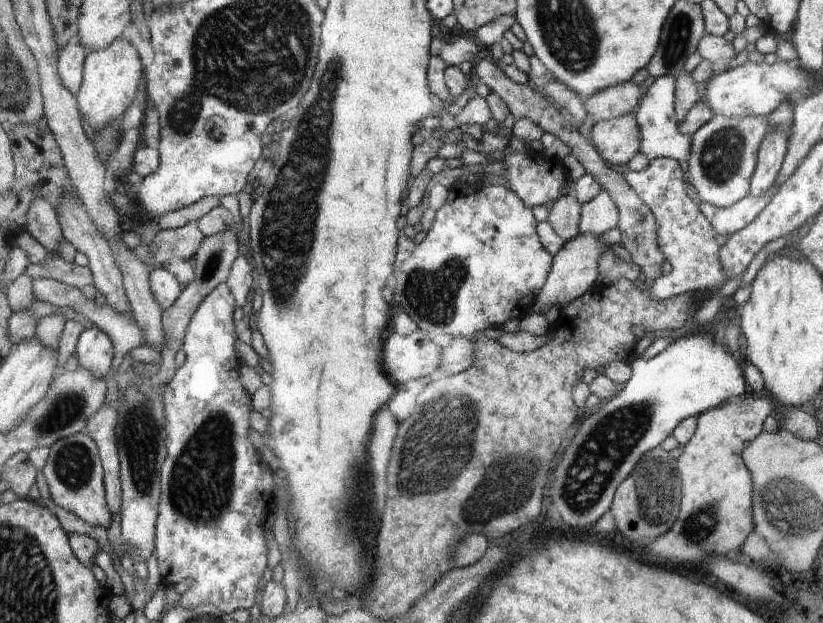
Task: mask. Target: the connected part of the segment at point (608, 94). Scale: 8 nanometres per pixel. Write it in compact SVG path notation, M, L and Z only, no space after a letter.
M630 80L584 98L583 104L588 117L596 124L634 113L640 100L640 86Z

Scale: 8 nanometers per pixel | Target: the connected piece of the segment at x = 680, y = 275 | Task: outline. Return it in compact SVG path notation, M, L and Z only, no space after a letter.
M660 157L649 161L643 169L631 166L621 171L634 192L653 212L657 222L658 248L665 254L665 261L672 266L668 275L660 275L650 282L648 289L651 297L666 300L688 291L700 294L720 290L727 278L721 268L719 250L731 236L718 234L710 221L704 218L702 209L688 197L678 161Z

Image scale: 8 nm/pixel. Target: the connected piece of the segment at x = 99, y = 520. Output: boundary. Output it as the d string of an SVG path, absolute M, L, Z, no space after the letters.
M76 433L54 442L49 448L49 459L42 472L55 504L68 512L74 512L90 526L104 526L108 529L112 512L105 495L98 447L90 435Z

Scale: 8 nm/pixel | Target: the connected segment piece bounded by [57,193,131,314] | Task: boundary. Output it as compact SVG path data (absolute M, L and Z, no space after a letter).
M65 193L61 212L58 213L57 217L64 240L70 242L77 251L83 252L89 258L89 269L94 279L93 284L98 292L106 298L106 305L119 313L130 313L131 306L125 291L122 271L117 265L113 250L101 230L92 222L82 206L82 202L78 200L78 196Z

